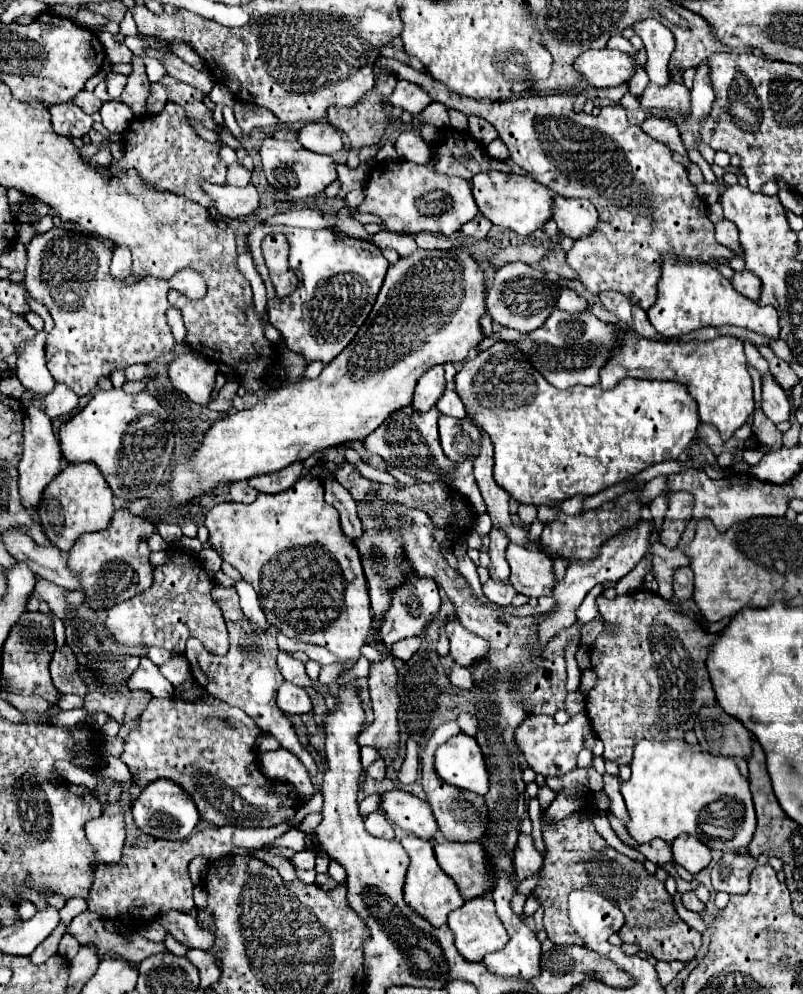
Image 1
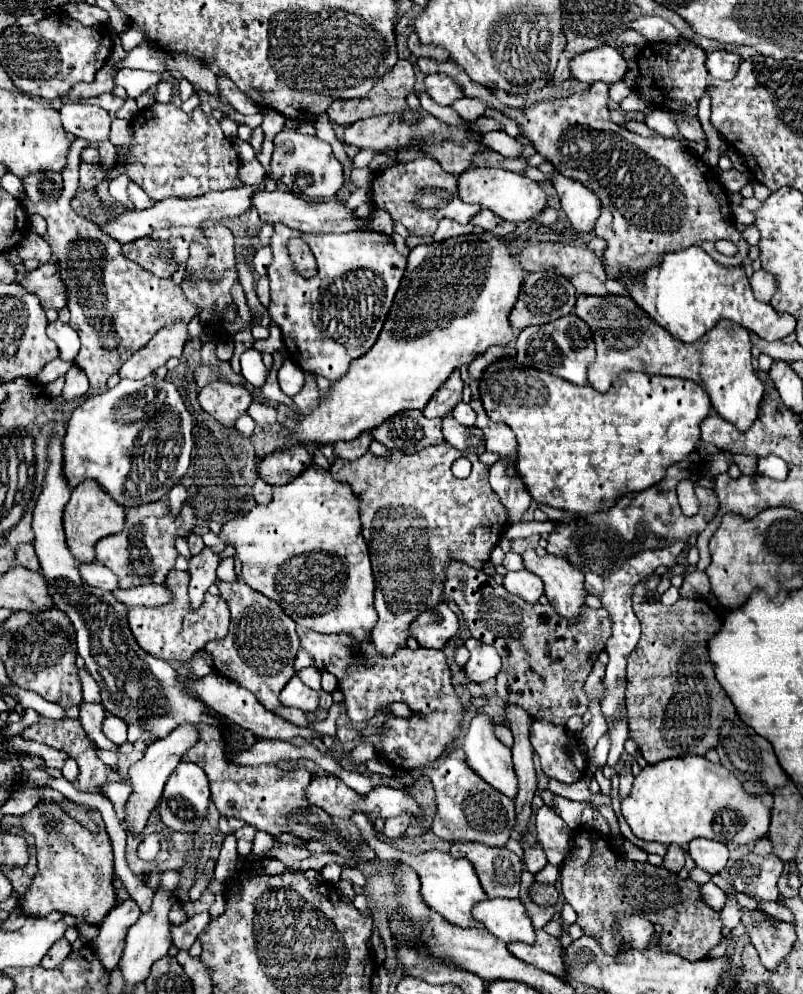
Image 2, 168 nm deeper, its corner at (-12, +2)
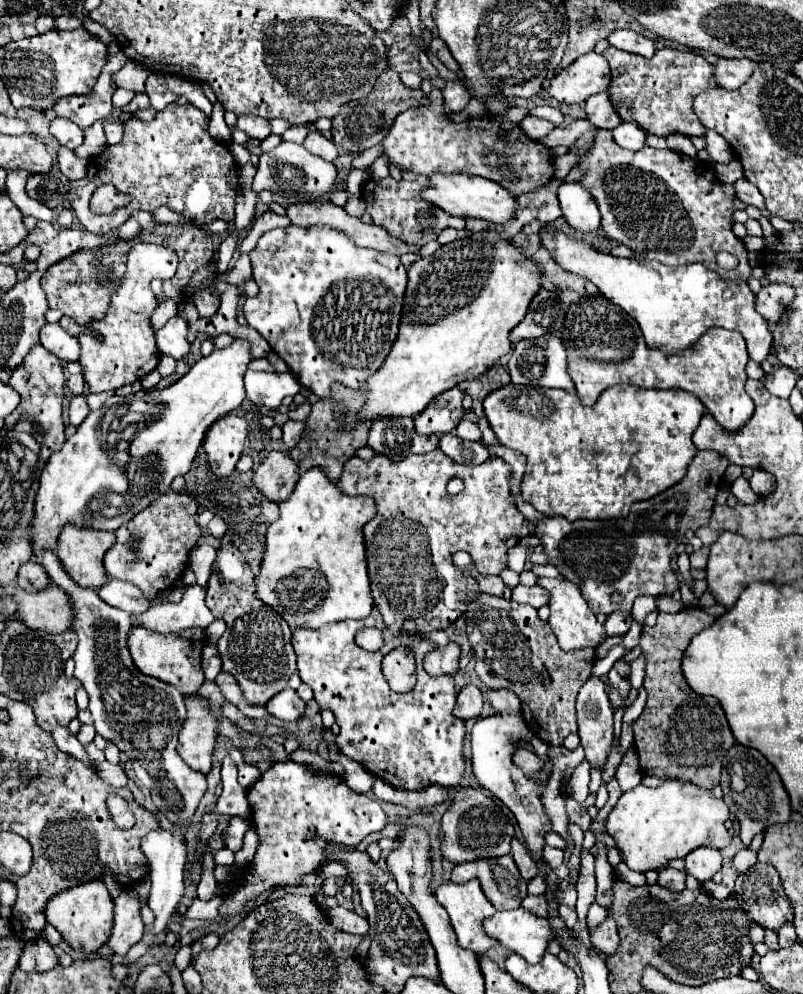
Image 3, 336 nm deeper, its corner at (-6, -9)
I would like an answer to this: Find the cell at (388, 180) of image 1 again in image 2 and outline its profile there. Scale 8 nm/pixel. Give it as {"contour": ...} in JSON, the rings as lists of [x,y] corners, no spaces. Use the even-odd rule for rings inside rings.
{"contour":[[[420,158],[406,164],[396,162],[394,166],[378,172],[372,180],[372,202],[376,208],[386,210],[394,220],[402,222],[410,236],[432,234],[442,218],[468,224],[470,218],[482,210],[478,204],[462,202],[458,194],[458,174],[446,172],[432,158]]]}

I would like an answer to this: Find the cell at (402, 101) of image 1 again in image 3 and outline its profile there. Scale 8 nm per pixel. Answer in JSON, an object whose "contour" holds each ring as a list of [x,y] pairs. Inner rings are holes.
{"contour":[[[448,81],[448,83],[444,85],[442,93],[444,93],[444,103],[446,103],[452,111],[462,111],[462,109],[468,105],[468,101],[472,99],[468,87],[466,87],[462,81],[460,81],[460,83],[458,83],[458,81]]]}

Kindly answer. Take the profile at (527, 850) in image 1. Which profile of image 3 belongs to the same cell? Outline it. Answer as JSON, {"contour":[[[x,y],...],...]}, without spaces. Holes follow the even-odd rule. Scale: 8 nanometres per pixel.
{"contour":[[[516,837],[512,839],[512,857],[514,857],[514,861],[516,861],[516,865],[518,865],[518,869],[526,881],[530,881],[538,875],[538,865],[530,857],[526,845],[522,841],[518,841]]]}

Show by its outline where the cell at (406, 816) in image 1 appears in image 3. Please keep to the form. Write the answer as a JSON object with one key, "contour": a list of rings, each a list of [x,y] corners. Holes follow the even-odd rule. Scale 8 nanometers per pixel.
{"contour":[[[294,761],[272,765],[252,787],[248,787],[248,793],[252,827],[258,833],[258,849],[252,863],[234,875],[234,879],[242,877],[244,885],[232,887],[224,897],[224,903],[218,907],[218,917],[222,921],[236,917],[244,909],[244,903],[264,891],[300,885],[304,875],[318,871],[330,861],[324,853],[326,845],[356,847],[366,835],[382,831],[386,825],[386,815],[374,799],[350,791],[346,781],[338,775],[310,771],[310,767]],[[310,827],[316,829],[316,835],[310,833]]]}

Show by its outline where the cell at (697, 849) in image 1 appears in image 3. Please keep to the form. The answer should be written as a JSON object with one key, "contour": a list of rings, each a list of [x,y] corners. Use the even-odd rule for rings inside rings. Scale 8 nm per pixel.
{"contour":[[[700,847],[694,849],[690,855],[686,855],[686,871],[694,875],[700,883],[708,881],[714,877],[714,873],[720,871],[722,865],[722,855],[718,849],[712,847]]]}

